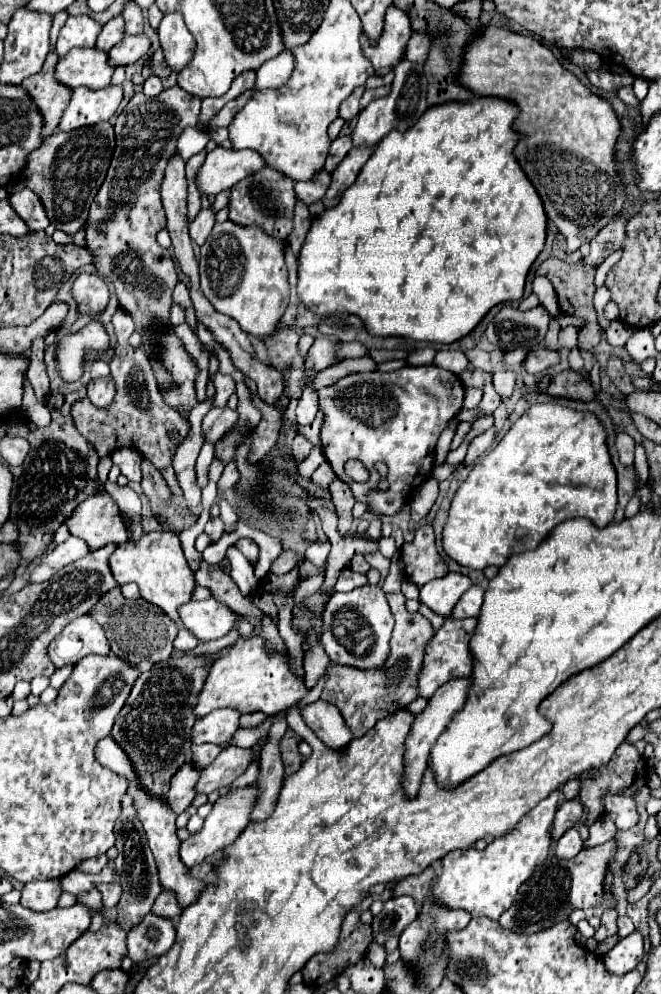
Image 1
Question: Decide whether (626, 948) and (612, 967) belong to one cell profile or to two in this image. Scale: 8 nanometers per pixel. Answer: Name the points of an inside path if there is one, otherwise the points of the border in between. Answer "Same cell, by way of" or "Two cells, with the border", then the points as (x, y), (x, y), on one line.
Same cell, by way of (621, 961)

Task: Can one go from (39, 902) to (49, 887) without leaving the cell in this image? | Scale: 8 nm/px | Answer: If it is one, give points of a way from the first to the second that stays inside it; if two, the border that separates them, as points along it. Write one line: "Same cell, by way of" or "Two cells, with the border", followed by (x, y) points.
Same cell, by way of (45, 896)

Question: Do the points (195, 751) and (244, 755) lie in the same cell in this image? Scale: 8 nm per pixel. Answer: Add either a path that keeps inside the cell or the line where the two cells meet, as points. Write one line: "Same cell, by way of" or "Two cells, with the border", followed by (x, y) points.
Two cells, with the border (200, 771), (202, 771), (206, 766), (209, 766), (218, 757), (218, 754), (220, 754), (221, 749)

